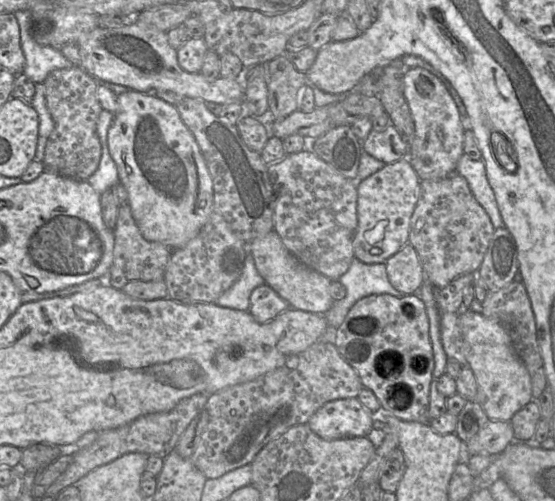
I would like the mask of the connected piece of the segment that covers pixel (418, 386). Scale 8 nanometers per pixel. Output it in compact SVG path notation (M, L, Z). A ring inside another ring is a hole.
M373 294L358 300L335 331L334 344L343 359L356 370L363 386L375 394L382 410L403 421L427 423L434 358L426 307L418 295Z

